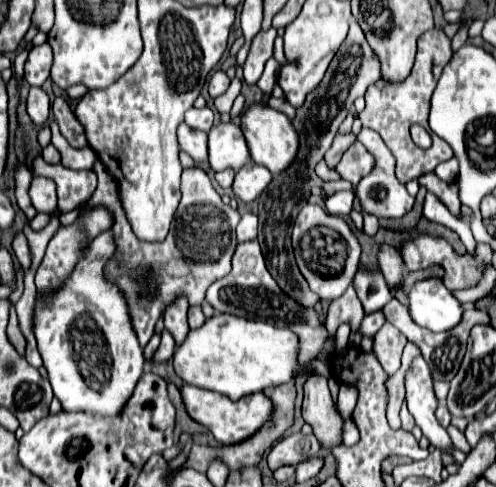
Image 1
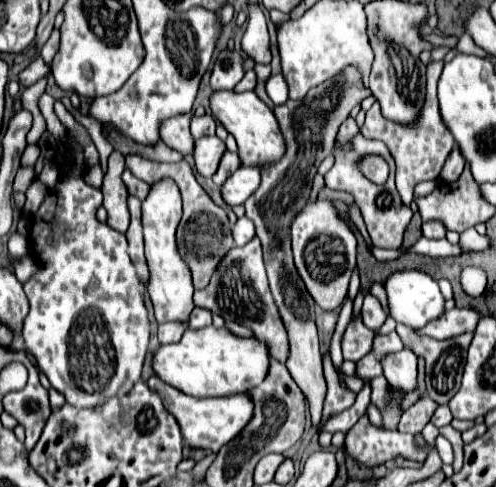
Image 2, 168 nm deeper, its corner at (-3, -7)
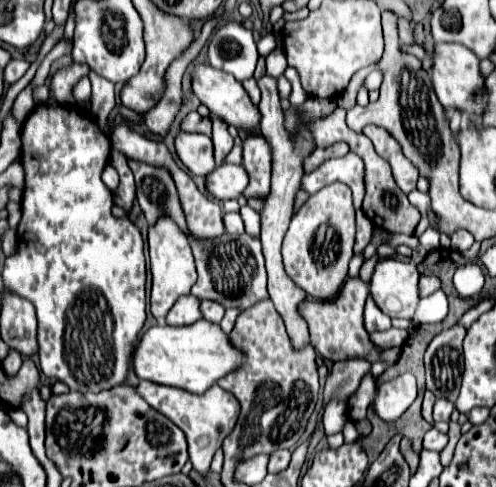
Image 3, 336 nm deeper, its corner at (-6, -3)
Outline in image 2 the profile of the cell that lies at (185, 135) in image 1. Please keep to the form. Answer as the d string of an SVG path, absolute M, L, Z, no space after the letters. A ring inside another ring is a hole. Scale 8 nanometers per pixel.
M181 114L161 124L161 140L183 156L191 156L191 148L195 148L195 138L189 132L189 118L189 114Z

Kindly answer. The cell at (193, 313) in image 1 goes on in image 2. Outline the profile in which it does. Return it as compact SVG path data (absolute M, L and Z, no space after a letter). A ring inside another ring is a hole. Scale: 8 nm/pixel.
M193 308L191 312L191 318L189 318L189 328L203 328L203 326L209 326L211 324L211 312L205 310L205 308Z

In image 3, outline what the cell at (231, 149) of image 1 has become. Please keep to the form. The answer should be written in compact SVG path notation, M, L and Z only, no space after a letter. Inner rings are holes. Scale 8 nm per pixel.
M178 134L174 138L174 148L176 156L192 174L206 176L216 168L212 140L204 134Z

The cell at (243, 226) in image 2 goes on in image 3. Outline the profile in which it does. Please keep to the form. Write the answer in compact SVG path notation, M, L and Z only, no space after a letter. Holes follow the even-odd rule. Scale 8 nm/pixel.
M226 212L222 220L224 220L226 232L230 232L230 234L244 234L244 222L242 222L238 212Z

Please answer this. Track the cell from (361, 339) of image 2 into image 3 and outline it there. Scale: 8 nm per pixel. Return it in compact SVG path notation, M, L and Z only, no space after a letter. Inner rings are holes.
M348 276L346 284L342 284L342 292L334 296L334 300L316 300L316 302L304 300L304 304L300 304L298 314L304 316L308 324L308 332L312 336L310 344L314 346L316 352L320 352L324 358L330 358L330 360L346 360L346 358L360 356L360 358L368 358L370 362L378 362L378 360L386 360L390 364L398 362L400 348L378 352L370 342L362 322L366 298L368 298L368 284L364 284L360 278Z

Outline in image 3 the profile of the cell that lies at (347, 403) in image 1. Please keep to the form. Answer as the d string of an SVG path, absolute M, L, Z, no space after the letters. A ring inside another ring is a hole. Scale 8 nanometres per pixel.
M332 400L323 413L323 430L326 434L336 434L336 432L342 432L344 424L346 424L346 402Z

